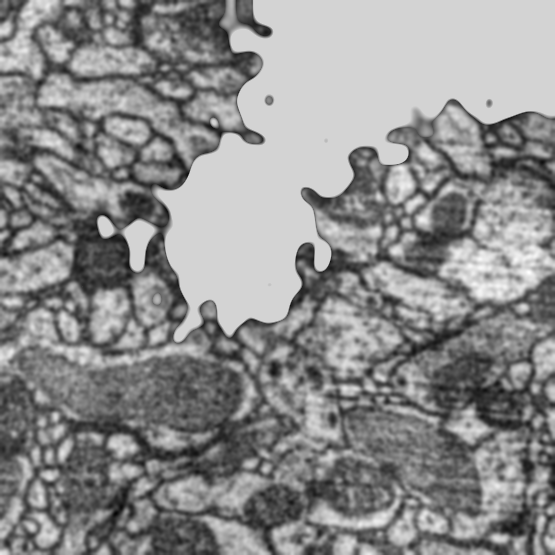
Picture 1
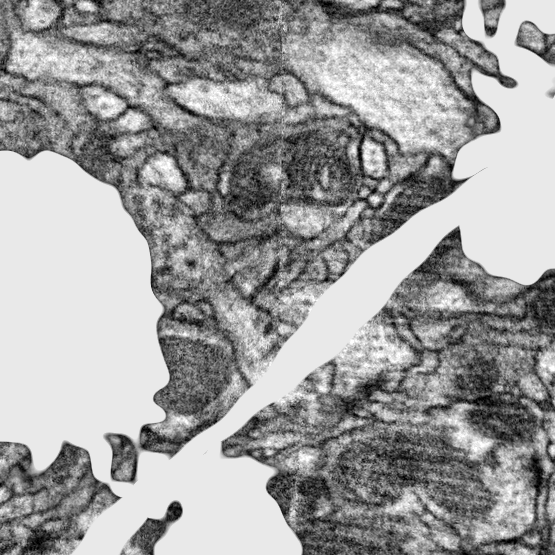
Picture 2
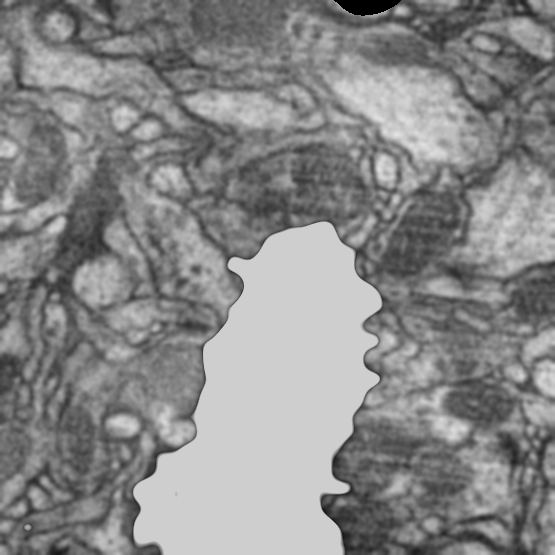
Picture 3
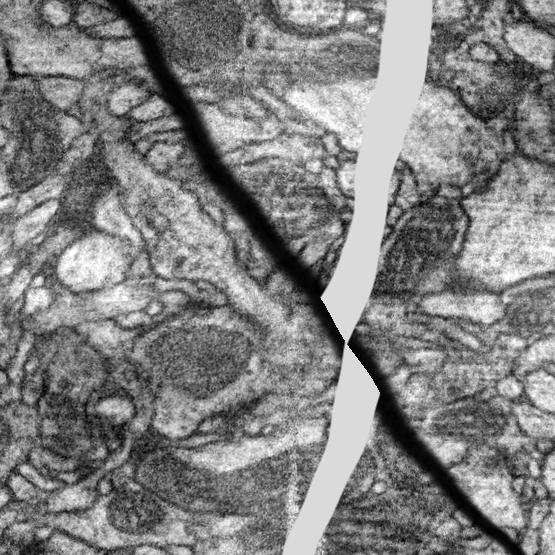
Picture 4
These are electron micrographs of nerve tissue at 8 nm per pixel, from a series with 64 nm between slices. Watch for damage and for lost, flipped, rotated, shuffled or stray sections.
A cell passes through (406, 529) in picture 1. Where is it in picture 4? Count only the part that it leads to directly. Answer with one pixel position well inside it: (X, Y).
(450, 531)

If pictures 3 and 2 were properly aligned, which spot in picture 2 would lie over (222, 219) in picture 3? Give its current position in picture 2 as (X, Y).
(216, 213)

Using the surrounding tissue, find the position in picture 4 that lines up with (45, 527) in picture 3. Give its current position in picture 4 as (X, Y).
(27, 516)

